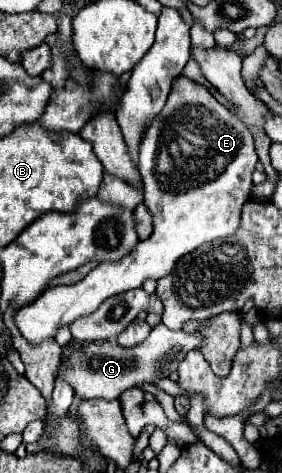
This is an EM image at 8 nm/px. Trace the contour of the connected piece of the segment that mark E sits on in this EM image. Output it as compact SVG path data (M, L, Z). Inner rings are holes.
M178 77L174 79L172 91L168 95L168 101L162 109L162 113L154 119L154 123L146 129L142 145L140 145L140 159L138 169L144 181L144 205L148 207L150 215L154 217L154 231L146 241L140 241L134 249L134 253L124 255L120 261L114 263L100 263L96 269L92 269L82 281L74 285L56 285L48 287L34 303L22 307L16 311L16 327L22 333L26 341L32 345L40 345L44 339L50 339L58 333L60 327L70 325L72 321L92 313L100 303L104 303L108 297L126 293L130 289L142 287L146 279L162 279L170 275L174 265L180 257L194 251L202 243L210 243L214 239L222 239L228 235L234 235L240 225L240 211L242 205L250 199L252 191L252 173L258 163L258 155L254 149L254 139L250 131L242 125L242 121L228 111L224 105L220 105L214 95L186 79ZM186 131L200 137L204 145L186 145Z

